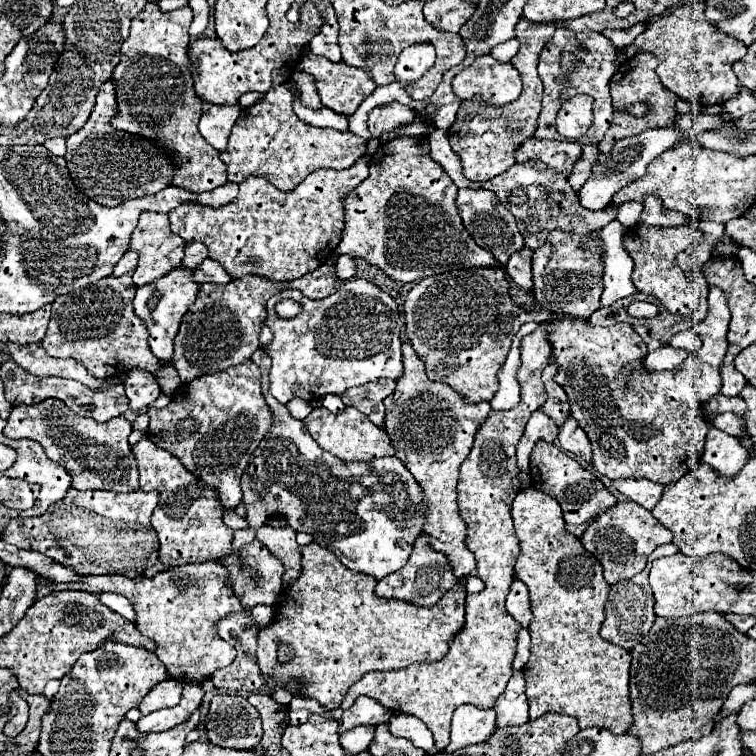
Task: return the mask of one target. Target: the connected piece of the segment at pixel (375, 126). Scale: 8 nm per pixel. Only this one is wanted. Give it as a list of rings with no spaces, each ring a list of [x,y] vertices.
[[[397,101],[389,103],[389,105],[381,105],[381,107],[375,107],[371,113],[369,113],[369,121],[367,121],[367,127],[369,127],[369,133],[371,133],[371,139],[377,139],[381,137],[385,131],[393,131],[405,123],[411,123],[415,117],[413,109],[409,109],[407,105],[401,105]]]

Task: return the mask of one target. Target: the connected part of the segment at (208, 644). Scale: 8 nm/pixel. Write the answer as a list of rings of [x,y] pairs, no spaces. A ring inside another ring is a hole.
[[[217,561],[181,565],[155,577],[127,579],[123,575],[97,575],[81,577],[73,583],[57,583],[51,579],[39,579],[37,599],[53,591],[87,591],[87,593],[119,593],[127,597],[137,613],[137,629],[141,635],[157,643],[155,655],[165,663],[167,675],[181,683],[201,683],[211,677],[215,669],[231,665],[235,649],[223,641],[215,631],[215,621],[231,611],[241,611],[239,599],[227,589],[227,569]]]

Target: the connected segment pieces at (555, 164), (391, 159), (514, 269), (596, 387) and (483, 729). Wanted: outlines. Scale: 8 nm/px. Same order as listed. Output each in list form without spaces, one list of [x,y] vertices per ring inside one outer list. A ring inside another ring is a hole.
[[[531,137],[517,149],[515,157],[519,163],[529,161],[529,159],[541,159],[545,165],[549,165],[551,169],[555,169],[557,173],[567,177],[575,165],[575,161],[579,161],[581,153],[583,153],[583,147],[577,141],[575,143],[555,141],[555,139],[539,141],[539,139]]]
[[[399,137],[371,157],[369,177],[343,199],[345,229],[337,255],[363,259],[399,283],[465,267],[501,267],[465,231],[455,199],[457,187],[443,167],[429,157],[423,137]]]
[[[523,247],[521,251],[513,253],[505,265],[507,273],[511,275],[511,279],[525,291],[533,293],[533,281],[531,281],[531,255],[533,251]]]
[[[563,317],[547,321],[547,337],[553,349],[553,363],[559,367],[555,383],[559,383],[567,393],[571,417],[577,419],[591,441],[591,465],[601,475],[607,475],[609,479],[649,479],[659,485],[669,485],[697,467],[699,457],[703,455],[709,423],[701,411],[687,407],[681,399],[673,371],[645,369],[645,357],[649,351],[631,325],[615,323],[611,327],[595,327],[587,319]],[[623,367],[629,367],[631,373],[623,375]]]
[[[461,705],[453,715],[451,743],[445,751],[457,751],[467,745],[483,743],[495,731],[495,711],[479,709],[473,705]]]

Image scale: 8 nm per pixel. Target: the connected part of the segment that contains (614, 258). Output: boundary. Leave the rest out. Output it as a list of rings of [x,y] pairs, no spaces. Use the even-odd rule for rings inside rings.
[[[611,221],[601,229],[601,237],[605,241],[605,291],[601,295],[601,305],[609,307],[621,297],[631,297],[637,293],[631,283],[633,259],[623,247],[625,227],[619,221]]]

